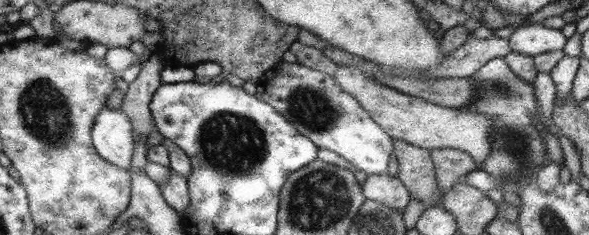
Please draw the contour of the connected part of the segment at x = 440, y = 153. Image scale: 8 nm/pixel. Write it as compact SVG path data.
M443 148L432 149L430 158L433 162L435 182L437 182L437 203L443 199L445 191L453 184L463 182L464 177L470 171L475 171L475 162L459 149Z

